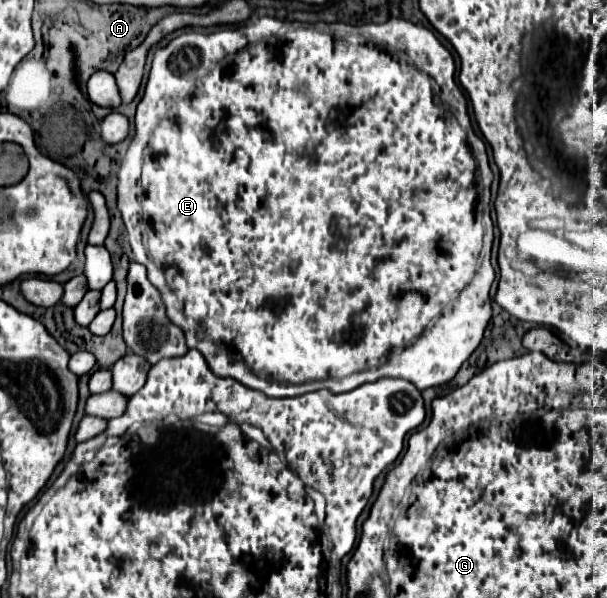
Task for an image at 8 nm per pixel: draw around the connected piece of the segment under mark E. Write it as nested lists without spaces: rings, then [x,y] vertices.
[[[263,17],[263,19],[251,21],[251,23],[233,27],[233,29],[219,29],[219,31],[213,31],[213,33],[207,33],[207,35],[195,33],[195,31],[181,33],[179,37],[171,39],[171,43],[167,47],[161,47],[161,49],[155,51],[149,81],[147,81],[145,93],[143,93],[143,99],[137,105],[135,137],[131,139],[127,155],[125,155],[125,159],[121,163],[121,169],[119,169],[117,207],[123,215],[123,221],[125,221],[125,227],[127,227],[127,233],[129,233],[132,258],[135,259],[135,262],[146,267],[149,281],[161,291],[161,297],[165,301],[169,319],[185,331],[187,345],[201,351],[201,355],[205,357],[205,361],[209,363],[209,367],[215,375],[233,377],[239,383],[243,383],[245,387],[261,391],[267,397],[297,397],[297,395],[305,395],[305,393],[319,391],[319,389],[329,389],[333,393],[345,393],[345,391],[351,391],[351,389],[355,389],[363,383],[377,381],[381,377],[401,377],[401,379],[411,381],[419,391],[423,391],[427,387],[435,387],[435,385],[443,385],[443,383],[451,381],[455,377],[455,373],[459,371],[459,367],[479,347],[479,343],[483,339],[483,331],[485,331],[485,327],[491,319],[489,287],[495,279],[495,271],[491,264],[494,227],[490,216],[493,173],[487,165],[487,155],[475,155],[473,157],[471,148],[486,148],[486,143],[471,127],[471,119],[467,115],[467,99],[465,99],[463,91],[459,89],[460,86],[456,83],[455,72],[453,55],[439,43],[439,39],[429,29],[425,29],[421,25],[415,25],[411,21],[405,21],[405,19],[391,19],[391,21],[381,23],[381,25],[375,25],[375,23],[365,25],[363,35],[333,37],[333,35],[323,33],[323,31],[297,29],[291,23],[283,23],[279,19]]]

